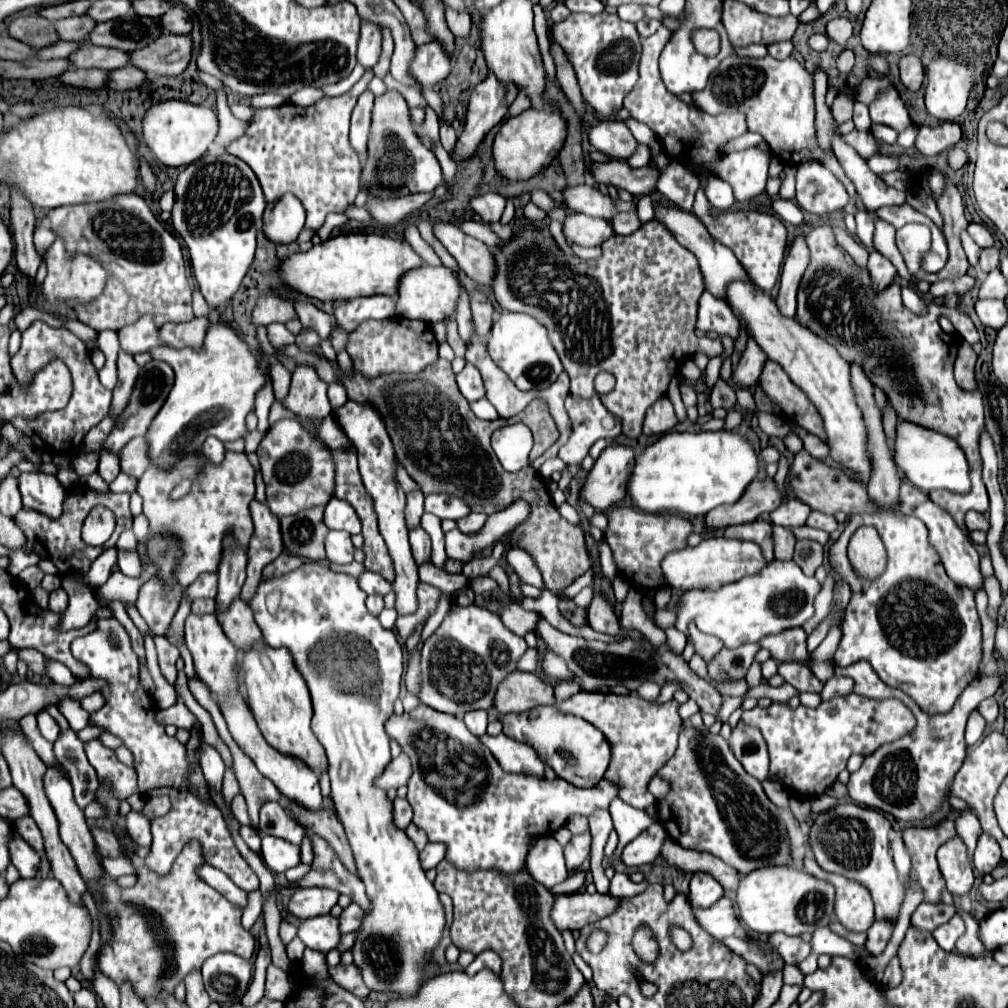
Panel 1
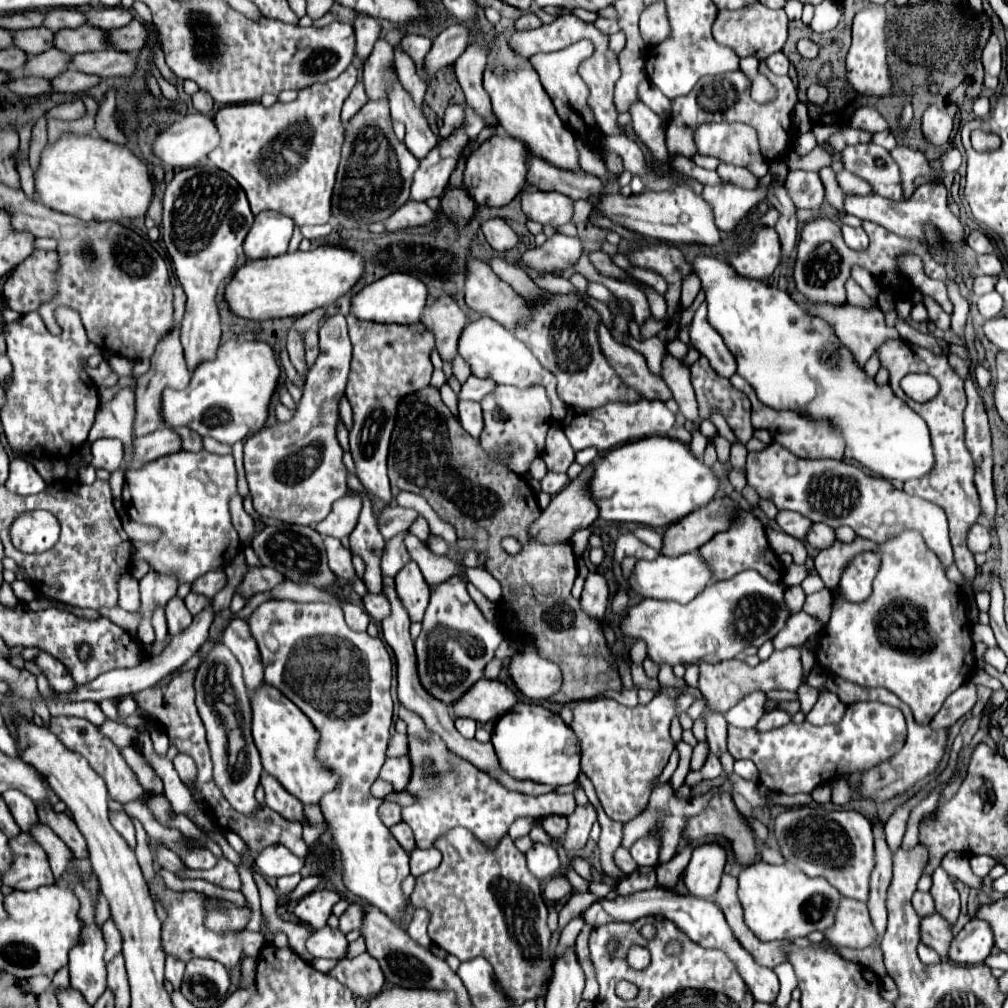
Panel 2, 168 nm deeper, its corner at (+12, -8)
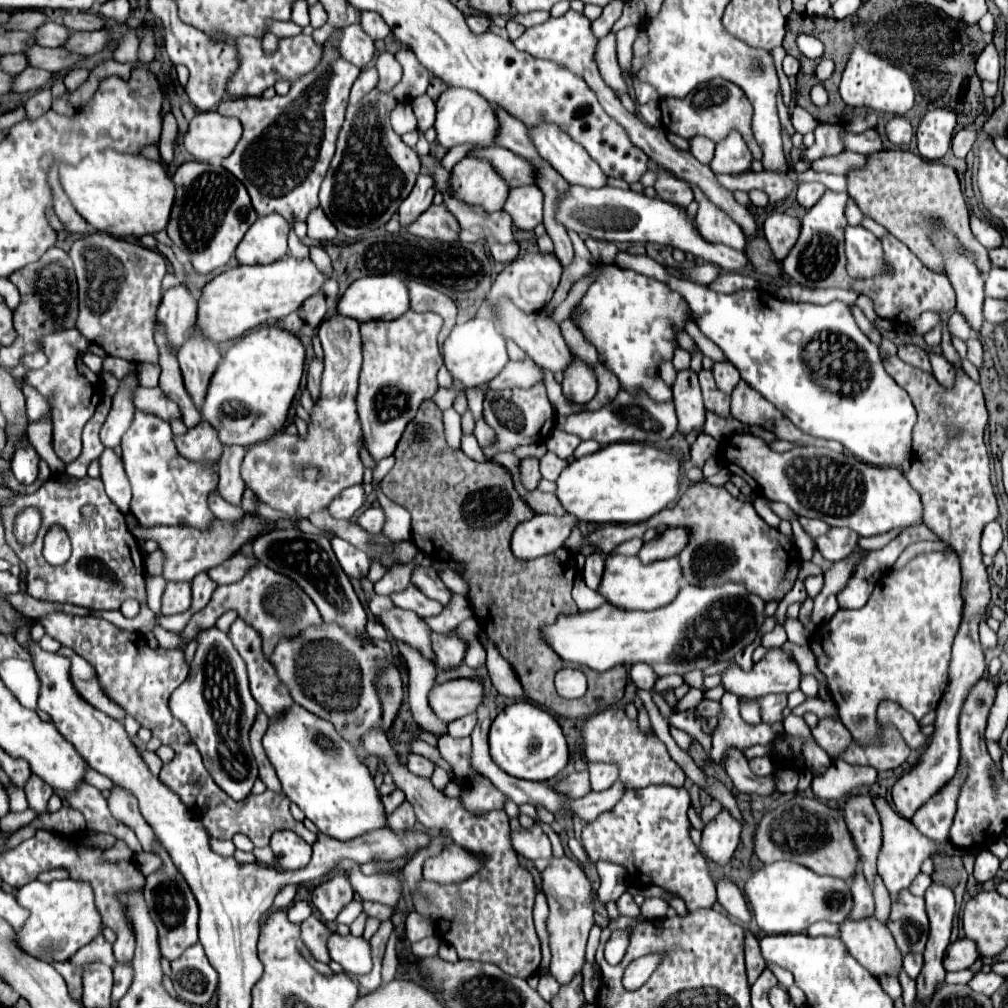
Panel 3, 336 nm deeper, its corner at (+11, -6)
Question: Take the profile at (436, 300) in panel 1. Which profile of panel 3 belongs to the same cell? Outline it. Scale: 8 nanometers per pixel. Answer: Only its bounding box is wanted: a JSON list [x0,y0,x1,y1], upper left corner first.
[336,275,408,321]

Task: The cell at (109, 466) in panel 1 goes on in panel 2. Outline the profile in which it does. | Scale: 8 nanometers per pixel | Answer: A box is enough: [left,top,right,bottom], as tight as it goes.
[91,439,123,471]

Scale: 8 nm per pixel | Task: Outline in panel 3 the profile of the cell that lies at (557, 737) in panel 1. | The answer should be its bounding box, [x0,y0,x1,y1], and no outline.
[488,701,568,781]

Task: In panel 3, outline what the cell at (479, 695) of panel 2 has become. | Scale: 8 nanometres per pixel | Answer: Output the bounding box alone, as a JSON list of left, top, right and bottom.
[428,679,484,723]

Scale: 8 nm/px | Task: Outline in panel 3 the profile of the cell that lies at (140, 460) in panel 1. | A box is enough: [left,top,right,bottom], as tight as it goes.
[174,421,222,461]

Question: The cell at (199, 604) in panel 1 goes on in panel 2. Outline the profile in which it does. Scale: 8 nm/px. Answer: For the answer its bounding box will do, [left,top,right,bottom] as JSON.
[183,593,207,615]

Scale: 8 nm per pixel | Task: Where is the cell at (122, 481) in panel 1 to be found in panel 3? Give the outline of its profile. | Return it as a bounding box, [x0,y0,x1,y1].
[100,448,132,513]

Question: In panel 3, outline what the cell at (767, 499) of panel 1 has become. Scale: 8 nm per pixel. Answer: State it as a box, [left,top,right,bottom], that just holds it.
[638,527,688,563]

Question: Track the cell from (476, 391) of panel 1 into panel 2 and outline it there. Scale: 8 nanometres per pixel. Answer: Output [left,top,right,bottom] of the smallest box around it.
[459,375,497,401]

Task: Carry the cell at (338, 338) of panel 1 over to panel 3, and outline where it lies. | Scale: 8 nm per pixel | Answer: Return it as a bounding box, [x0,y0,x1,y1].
[242,315,366,517]

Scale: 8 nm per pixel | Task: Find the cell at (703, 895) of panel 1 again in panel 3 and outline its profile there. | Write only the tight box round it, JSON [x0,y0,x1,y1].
[702,807,742,865]

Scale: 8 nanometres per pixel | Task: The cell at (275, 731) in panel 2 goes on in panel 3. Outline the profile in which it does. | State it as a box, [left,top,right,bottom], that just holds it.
[264,705,388,841]

